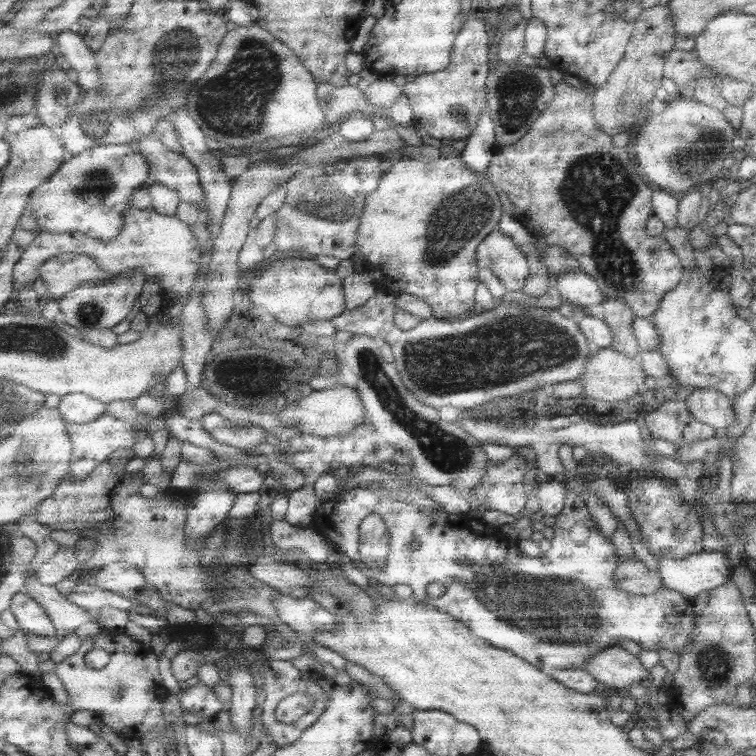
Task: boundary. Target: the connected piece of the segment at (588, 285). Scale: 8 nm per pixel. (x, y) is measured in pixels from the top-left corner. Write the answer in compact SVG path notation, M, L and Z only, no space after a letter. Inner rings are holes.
M571 270L558 275L558 290L563 301L581 306L602 304L607 298L597 285L596 279L582 270Z

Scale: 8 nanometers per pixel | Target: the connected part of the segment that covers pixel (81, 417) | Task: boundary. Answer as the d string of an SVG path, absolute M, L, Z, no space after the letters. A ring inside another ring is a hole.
M85 393L70 394L62 398L62 414L68 423L90 424L107 414L109 404Z

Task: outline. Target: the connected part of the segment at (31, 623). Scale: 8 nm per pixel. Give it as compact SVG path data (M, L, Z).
M20 592L13 600L11 612L16 616L20 631L40 636L57 636L54 621L40 602L26 592Z

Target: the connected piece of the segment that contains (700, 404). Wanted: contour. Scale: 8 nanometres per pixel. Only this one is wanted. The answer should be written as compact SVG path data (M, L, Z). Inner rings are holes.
M697 389L686 400L687 409L696 420L714 427L715 430L735 425L733 400L713 389Z

